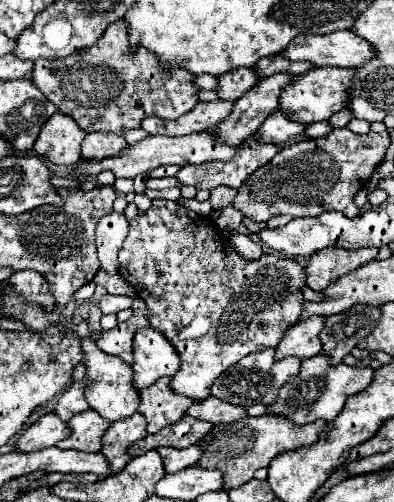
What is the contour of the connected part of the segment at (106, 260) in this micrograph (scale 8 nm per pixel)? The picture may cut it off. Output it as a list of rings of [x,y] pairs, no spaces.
[[[106,214],[96,226],[96,246],[102,268],[108,274],[118,274],[118,250],[128,234],[128,220],[124,214]]]

